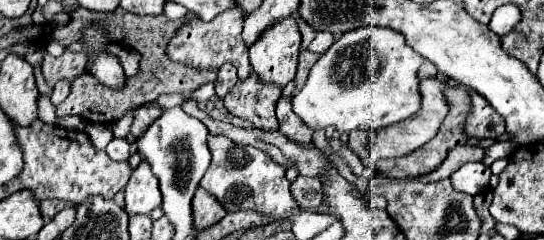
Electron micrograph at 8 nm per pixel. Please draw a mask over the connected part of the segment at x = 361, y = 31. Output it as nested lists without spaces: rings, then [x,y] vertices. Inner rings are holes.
[[[375,25],[351,29],[337,37],[335,43],[311,67],[305,87],[291,99],[293,111],[301,117],[303,125],[313,131],[333,127],[339,133],[349,133],[355,129],[375,133],[379,129],[405,121],[421,107],[417,77],[421,63],[423,57],[419,57],[419,53],[415,53],[405,43],[401,33]],[[349,45],[353,45],[353,49],[361,49],[365,57],[353,53],[353,59],[343,59],[341,49],[349,49]],[[373,55],[379,61],[377,75],[373,75]],[[337,71],[347,73],[351,77],[351,83],[339,83]]]

